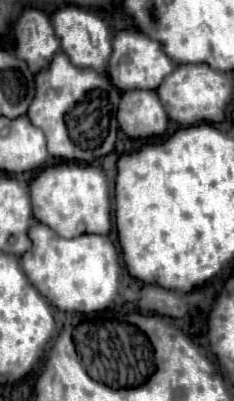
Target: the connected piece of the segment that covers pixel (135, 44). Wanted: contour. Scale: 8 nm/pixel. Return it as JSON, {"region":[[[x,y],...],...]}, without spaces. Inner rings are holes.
{"region":[[[120,31],[120,33],[116,33],[112,49],[114,51],[112,51],[112,57],[110,57],[108,75],[110,75],[110,81],[120,91],[132,91],[132,89],[154,91],[154,89],[160,87],[160,81],[164,81],[164,77],[168,77],[168,73],[172,73],[172,69],[176,67],[172,63],[172,59],[160,49],[160,45],[156,45],[156,41],[148,39],[140,31]]]}

